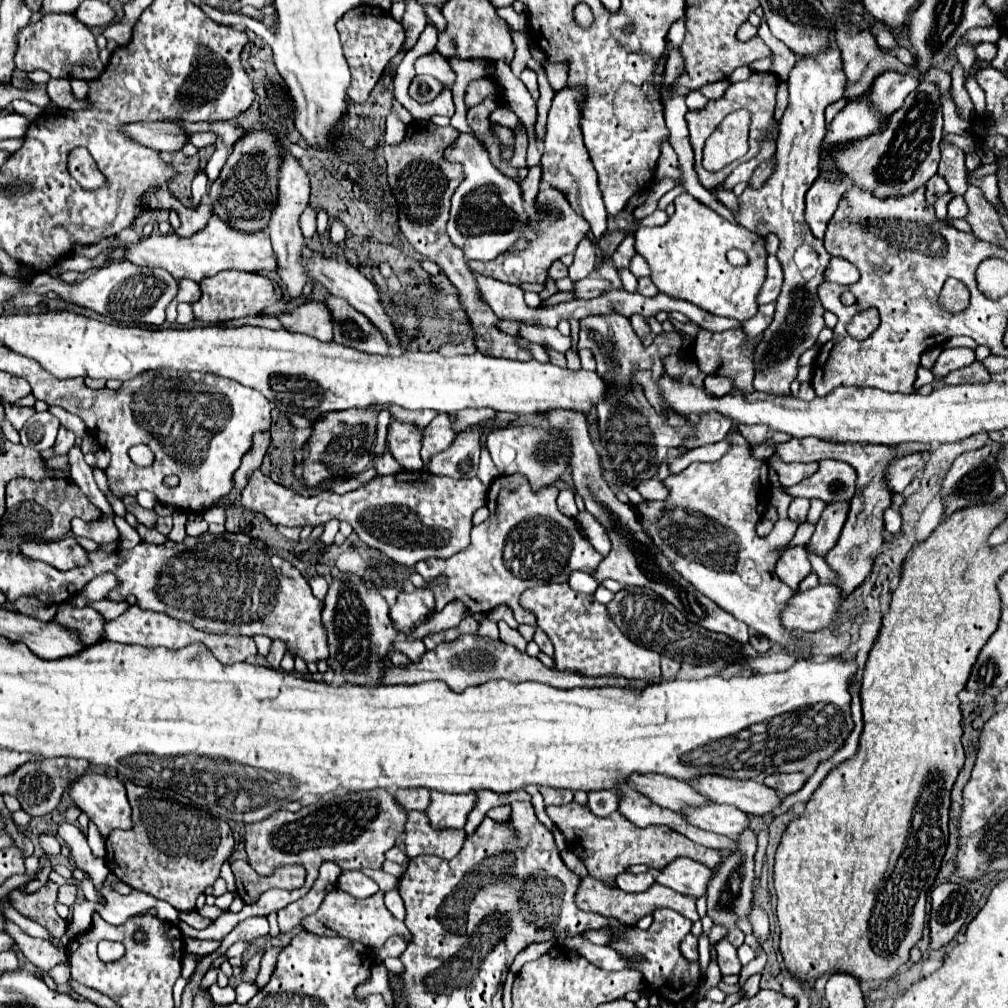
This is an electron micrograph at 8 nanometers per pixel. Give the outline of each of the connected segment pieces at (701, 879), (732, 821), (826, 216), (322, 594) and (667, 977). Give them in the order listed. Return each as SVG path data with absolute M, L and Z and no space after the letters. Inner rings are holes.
M674 859L672 863L668 863L658 875L656 875L656 883L670 887L682 895L690 895L690 897L704 897L706 895L706 883L710 883L710 875L714 871L708 869L706 865L694 861L694 859Z
M710 803L706 807L696 807L696 809L688 807L684 815L692 825L732 839L738 839L738 835L750 827L748 815L744 811L738 811L738 807L730 805Z
M840 175L840 179L836 183L828 181L826 177L818 177L814 181L814 185L808 189L806 193L806 223L810 225L812 233L822 239L828 221L832 219L838 201L842 199L842 195L852 187L852 183Z
M312 577L310 579L310 587L312 587L312 593L314 597L318 597L322 603L326 599L326 591L328 591L328 583L324 577Z
M660 909L658 913L654 913L654 921L648 931L642 931L638 927L634 927L634 931L622 931L620 941L612 943L610 947L614 947L624 957L634 957L634 955L646 957L646 961L636 969L642 971L650 989L654 989L664 997L668 995L668 1001L672 1003L680 1003L682 999L688 999L690 995L694 995L700 983L698 963L690 963L688 959L682 957L682 953L678 953L678 943L682 943L684 935L690 933L690 929L692 929L690 919L678 915L676 911Z

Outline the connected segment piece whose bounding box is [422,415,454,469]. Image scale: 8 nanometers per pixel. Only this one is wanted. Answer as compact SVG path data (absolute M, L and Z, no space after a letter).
M440 415L424 429L424 441L422 441L424 469L428 469L430 457L450 447L450 443L454 443L454 431L450 431L450 419L446 415Z

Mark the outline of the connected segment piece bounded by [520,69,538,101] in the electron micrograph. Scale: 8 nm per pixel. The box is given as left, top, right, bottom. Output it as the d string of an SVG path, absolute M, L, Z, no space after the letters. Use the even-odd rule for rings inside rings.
M524 69L520 79L522 79L522 83L526 85L526 89L530 91L530 95L534 97L534 101L538 101L538 83L536 83L536 73L530 71L530 69Z

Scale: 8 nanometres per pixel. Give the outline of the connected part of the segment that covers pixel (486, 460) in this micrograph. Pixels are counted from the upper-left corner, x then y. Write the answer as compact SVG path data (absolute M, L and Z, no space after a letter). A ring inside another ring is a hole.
M482 447L482 463L480 463L480 469L478 469L480 481L482 481L484 485L490 485L498 475L500 475L500 473L498 473L498 469L494 467L494 463L492 463L492 459L490 459L490 455L488 455L488 451Z

